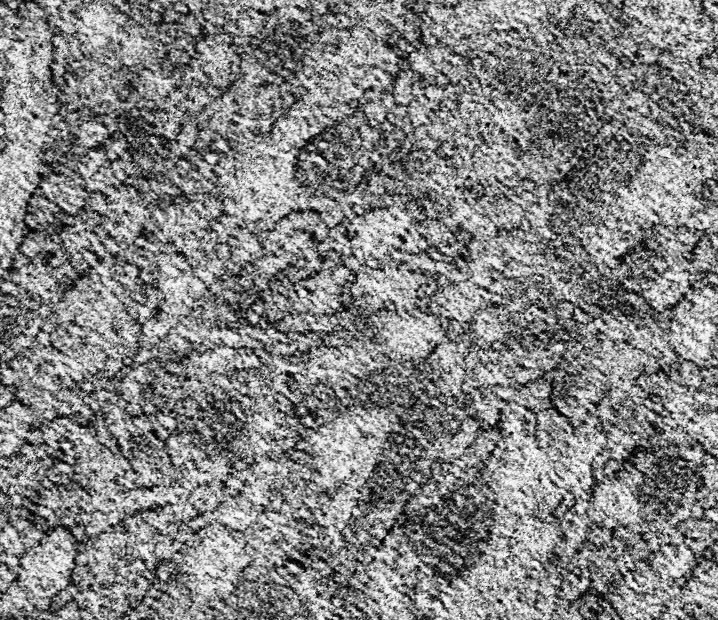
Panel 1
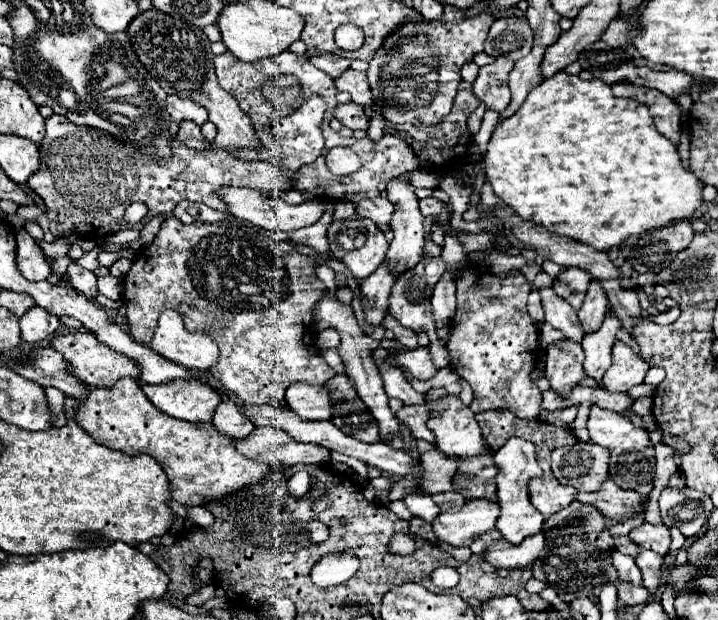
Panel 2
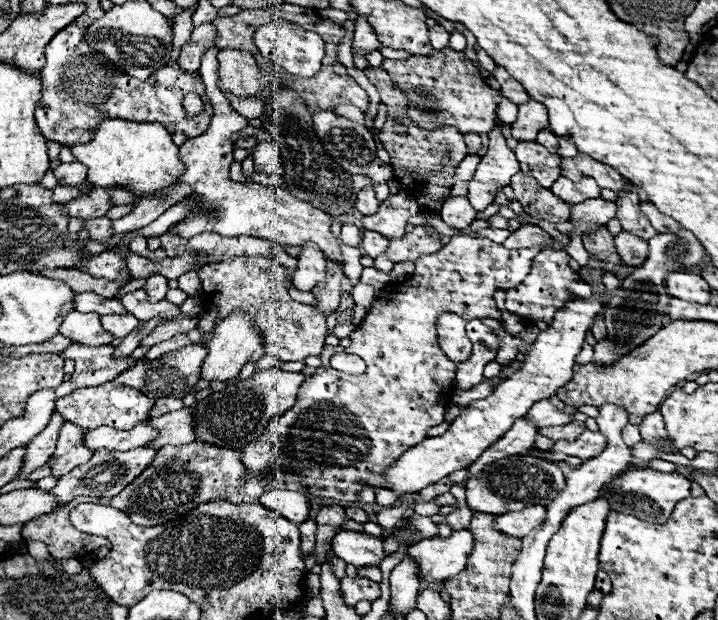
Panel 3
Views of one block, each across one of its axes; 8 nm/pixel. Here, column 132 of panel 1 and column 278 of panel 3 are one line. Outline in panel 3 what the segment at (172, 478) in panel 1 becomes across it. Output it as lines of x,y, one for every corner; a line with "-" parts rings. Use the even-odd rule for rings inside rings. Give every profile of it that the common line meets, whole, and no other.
454,234
454,236
450,238
450,242
448,242
446,246
442,246
440,252
418,258
418,260
416,260
416,270
414,270
414,274
412,274
408,280
398,282
398,284
390,284
390,292
388,292
388,286
386,286
384,290
380,290
380,298
378,298
378,300
372,304
372,308
368,310
366,320
362,320
360,326
350,334
352,344
350,344
348,348
341,345
325,345
322,354
320,354
322,366
316,370
316,374
312,374
312,376
300,386
296,404
294,404
290,410
286,410
284,414
278,414
278,418
274,418
274,420
270,422
270,426
266,428
266,432
264,432
260,438
256,438
256,442
248,442
248,446
242,448
242,456
240,456
240,458
242,458
242,464
246,466
248,474
252,476
252,474
268,472
268,470
272,470
272,468
282,468
282,470
286,470
286,472
290,472
290,474
298,474
298,476
310,478
310,480
304,482
306,488
314,490
320,498
332,498
332,500
338,500
340,504
360,504
360,492
362,492
364,488
368,488
368,486
370,486
370,488
386,488
388,484
386,484
386,480
382,478
382,474
384,474
390,466
394,466
394,464
398,462
398,458
400,458
408,448
412,448
412,446
416,446
418,442
422,442
422,440
426,438
426,430
428,430
428,428
438,426
438,424
444,422
446,408
450,406
450,400
452,400
452,392
454,392
454,384
452,384
452,382
454,382
454,378
456,378
458,366
456,366
454,362
450,362
450,360
446,358
446,354
440,350
440,346
438,346
436,324
438,324
440,314
444,314
444,312
454,312
454,314
462,316
464,320
474,320
474,318
478,318
478,320
484,320
484,318
502,320
502,314
500,314
500,310
496,308
496,302
494,302
494,292
496,292
496,290
508,290
508,288
512,288
512,286
518,286
518,284
526,278
526,274
530,272
530,262
532,262
534,256
536,256
538,252
542,252
542,250
544,250
542,246
524,248
524,250
508,250
508,248
504,248
504,246
500,246
500,244
490,242
488,238
478,238
478,236
470,238
468,234
-
340,352
350,352
350,354
356,354
356,356
364,358
364,360
366,360
366,366
368,366
366,372
360,374
360,376
350,376
350,374
344,374
344,372
340,372
340,370
334,370
334,368
330,366
330,358

